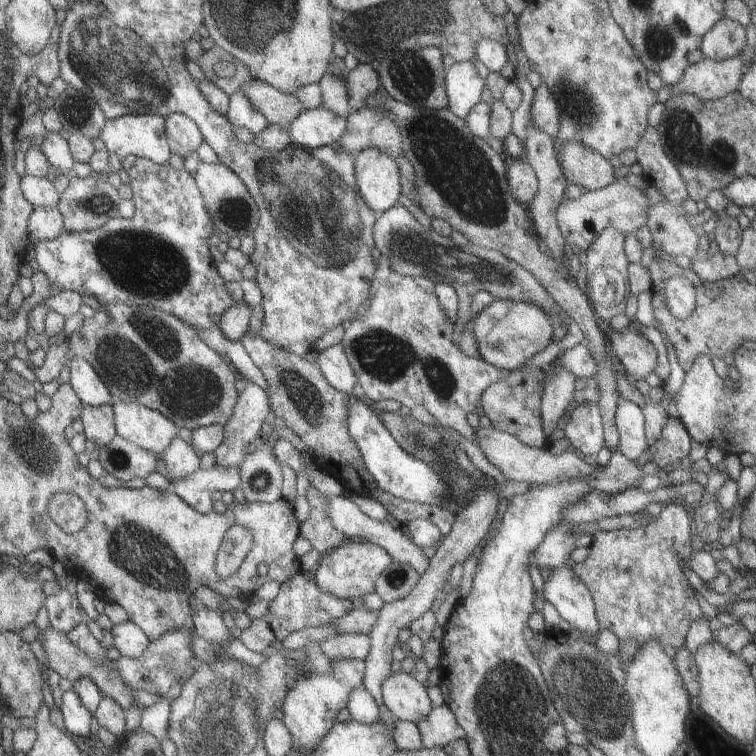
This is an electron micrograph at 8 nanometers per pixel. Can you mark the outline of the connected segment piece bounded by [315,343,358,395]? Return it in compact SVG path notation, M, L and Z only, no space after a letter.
M341 343L319 352L315 361L332 388L348 395L358 383L358 377Z

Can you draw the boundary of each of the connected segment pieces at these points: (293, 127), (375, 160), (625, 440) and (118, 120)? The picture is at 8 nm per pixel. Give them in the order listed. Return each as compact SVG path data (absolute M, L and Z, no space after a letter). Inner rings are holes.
M318 106L302 111L287 129L292 144L310 152L315 148L333 145L347 129L347 117Z
M374 147L355 155L356 192L370 210L379 216L398 204L401 194L401 172L395 157Z
M620 399L615 408L614 420L620 435L619 451L631 461L636 461L649 446L642 409L632 401Z
M154 113L123 115L110 119L100 137L110 152L118 153L123 158L136 155L160 164L168 164L175 151L171 147L171 139L168 138L167 118L168 116Z

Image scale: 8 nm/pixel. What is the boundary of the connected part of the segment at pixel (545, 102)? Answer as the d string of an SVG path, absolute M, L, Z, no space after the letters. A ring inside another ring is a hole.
M543 83L535 89L530 105L530 123L555 138L560 126L557 102Z

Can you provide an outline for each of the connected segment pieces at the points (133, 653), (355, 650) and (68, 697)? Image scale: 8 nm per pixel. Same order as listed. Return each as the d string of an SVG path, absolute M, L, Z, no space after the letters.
M132 620L115 625L112 633L115 638L115 646L120 650L122 656L140 658L153 643L151 635L146 634L144 629Z
M346 633L315 643L321 651L324 651L330 662L338 659L362 659L364 661L371 647L371 638L368 633Z
M76 690L64 692L62 714L70 733L77 736L92 736L95 713L84 704L83 698Z

